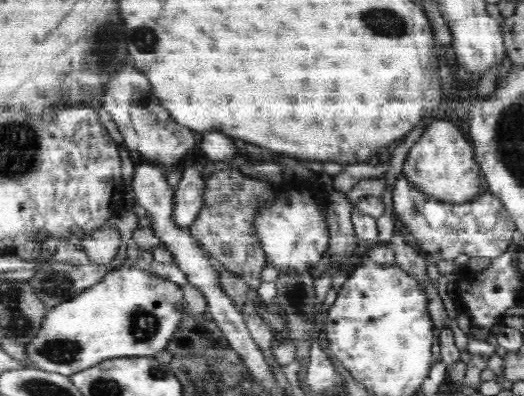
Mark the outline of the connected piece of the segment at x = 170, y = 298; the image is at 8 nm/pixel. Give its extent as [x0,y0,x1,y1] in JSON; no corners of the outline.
[25,263,184,376]

